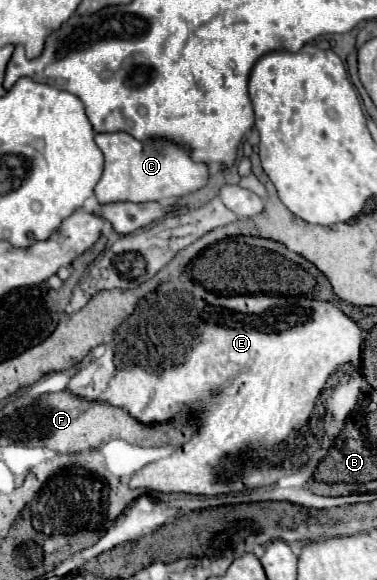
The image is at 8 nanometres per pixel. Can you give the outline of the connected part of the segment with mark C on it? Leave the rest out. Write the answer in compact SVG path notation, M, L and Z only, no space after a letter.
M96 134L96 146L104 154L104 174L94 188L100 204L114 202L160 202L190 194L206 184L208 166L196 164L188 156L188 150L168 140L152 138L146 142L134 140L130 134Z

